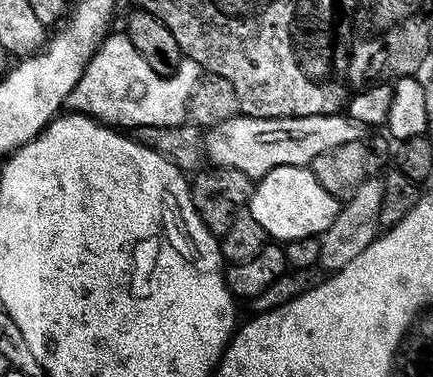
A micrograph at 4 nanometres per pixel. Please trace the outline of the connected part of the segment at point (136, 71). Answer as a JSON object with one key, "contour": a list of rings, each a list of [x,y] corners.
{"contour":[[[125,33],[108,34],[96,49],[92,59],[89,60],[87,68],[81,73],[77,85],[73,86],[69,93],[66,106],[72,112],[80,115],[88,115],[90,119],[97,119],[116,129],[134,129],[139,126],[177,126],[188,118],[186,106],[178,103],[173,97],[173,87],[161,77],[159,71],[149,69],[149,61],[137,53]]]}

